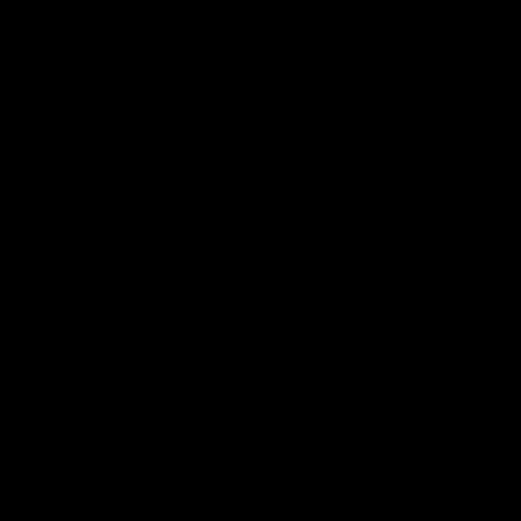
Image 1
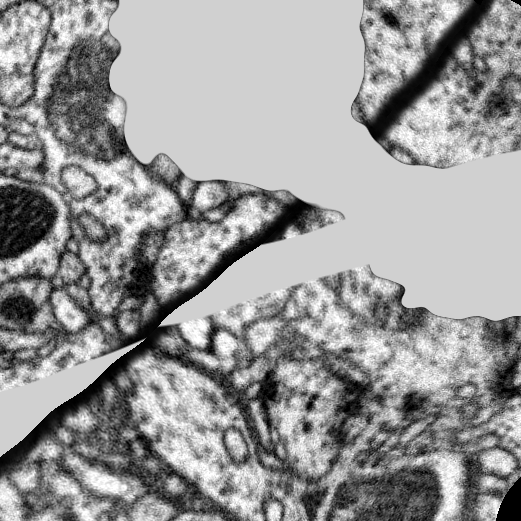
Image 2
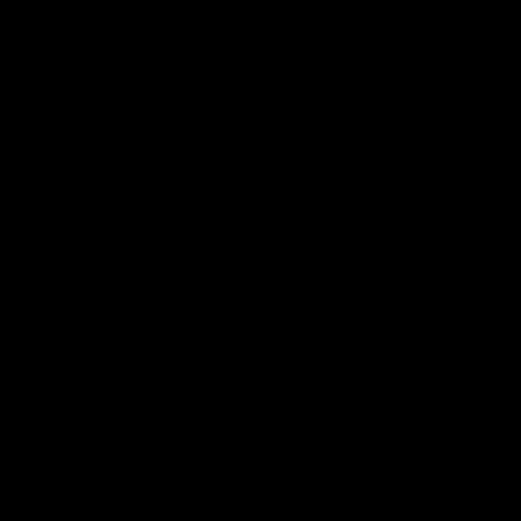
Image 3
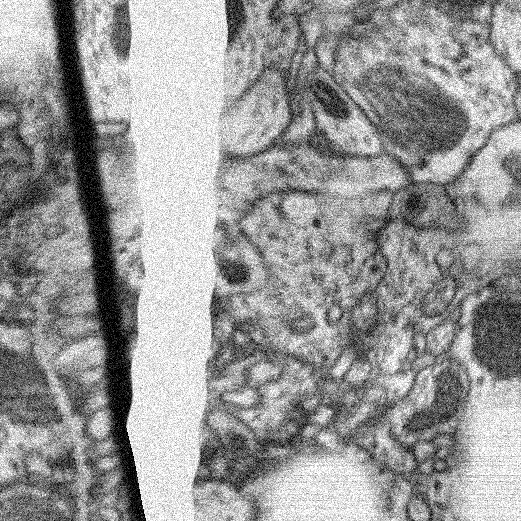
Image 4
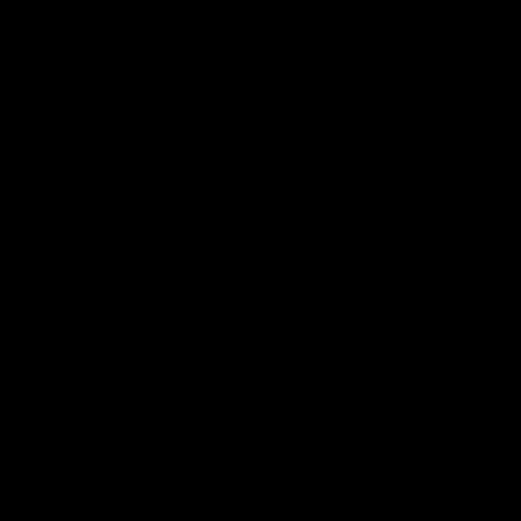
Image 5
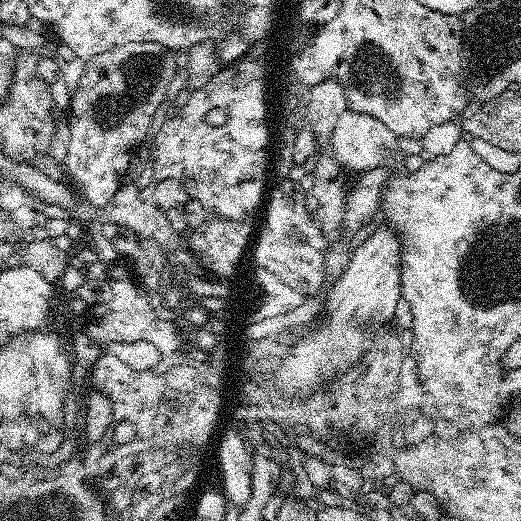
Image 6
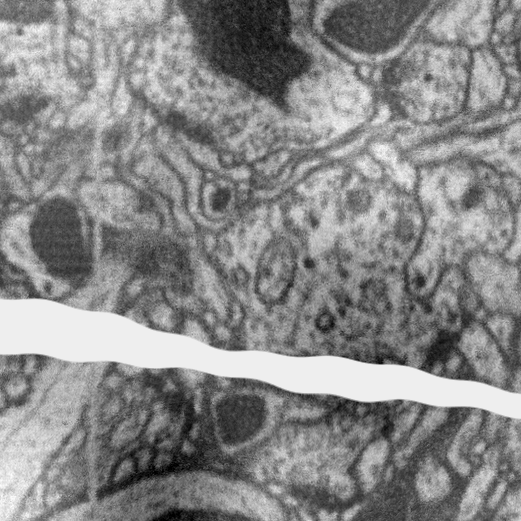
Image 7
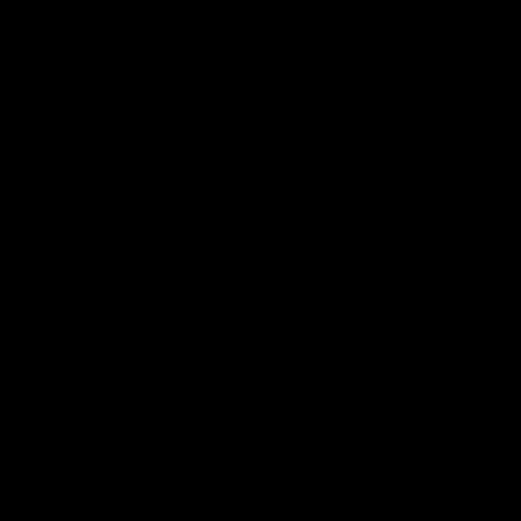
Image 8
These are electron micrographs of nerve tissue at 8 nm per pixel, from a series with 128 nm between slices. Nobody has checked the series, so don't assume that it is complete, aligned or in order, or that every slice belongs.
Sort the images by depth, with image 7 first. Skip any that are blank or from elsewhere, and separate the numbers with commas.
7, 6, 4, 2

